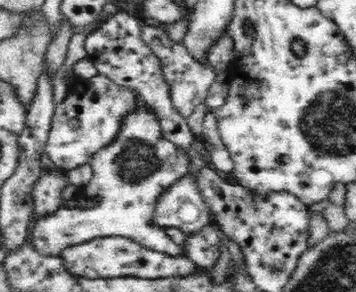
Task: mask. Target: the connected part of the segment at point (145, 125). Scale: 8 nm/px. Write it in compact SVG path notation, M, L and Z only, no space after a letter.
M138 106L138 110L134 114L128 114L124 118L124 124L122 124L122 130L120 130L118 138L110 146L102 148L100 152L96 152L92 156L90 165L92 165L94 176L84 186L84 191L89 196L76 200L78 208L62 207L61 210L50 214L50 216L35 220L36 224L32 229L31 240L34 251L39 251L42 255L50 257L62 257L63 252L88 243L93 239L124 237L134 240L150 251L160 252L172 257L184 256L183 246L173 242L164 233L164 230L152 220L158 197L174 182L178 182L184 176L192 173L190 164L188 152L170 142L162 134L162 129L153 111L148 107Z

